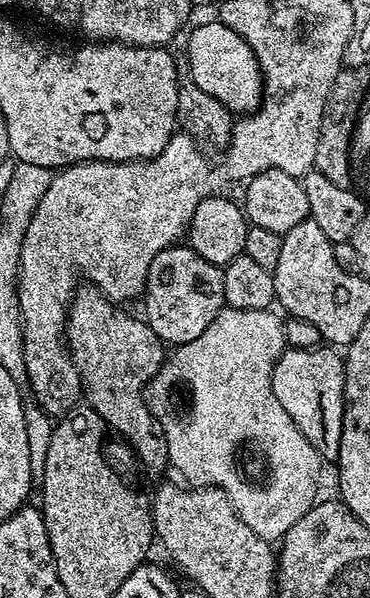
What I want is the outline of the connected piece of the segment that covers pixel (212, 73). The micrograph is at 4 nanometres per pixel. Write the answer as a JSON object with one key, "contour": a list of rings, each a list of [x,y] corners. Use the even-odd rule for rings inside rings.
{"contour":[[[211,18],[194,33],[187,42],[188,62],[192,79],[205,93],[212,95],[234,114],[253,114],[262,102],[262,68],[256,54],[236,30],[224,26],[221,20]]]}

